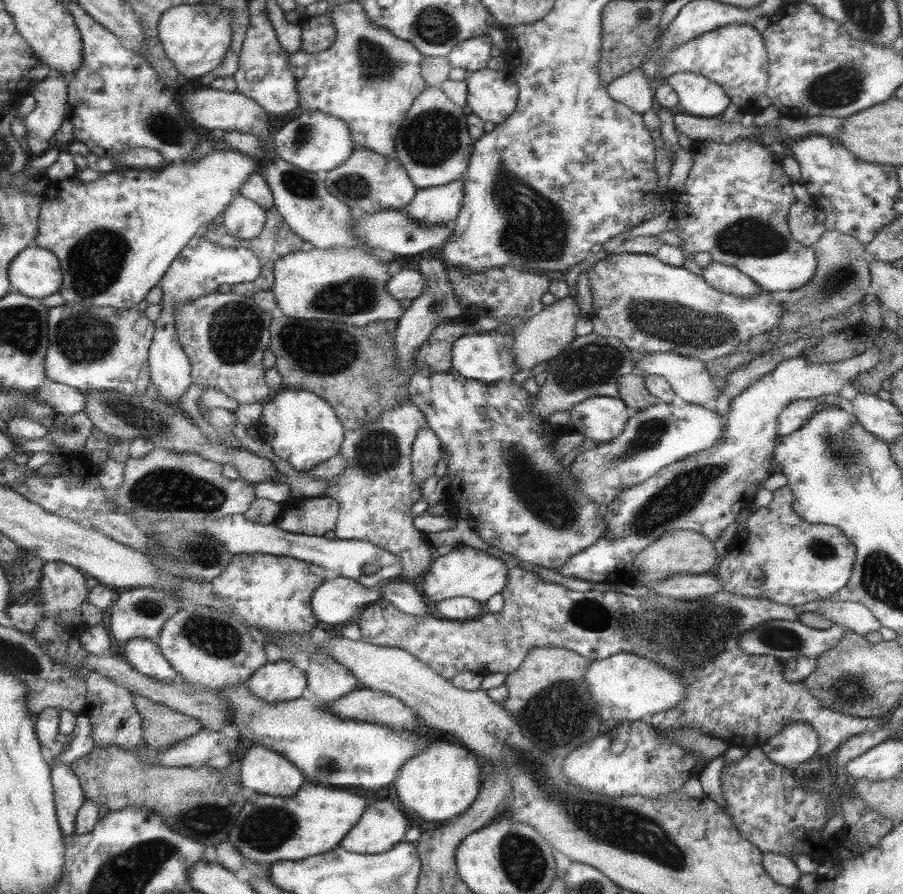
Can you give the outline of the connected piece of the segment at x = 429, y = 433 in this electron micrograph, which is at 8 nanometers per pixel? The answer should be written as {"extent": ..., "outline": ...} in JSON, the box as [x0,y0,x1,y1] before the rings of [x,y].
{"extent":[412,427,442,486],"outline":[[[426,427],[420,430],[412,447],[412,482],[423,486],[434,476],[436,464],[442,454],[442,443],[436,433]]]}

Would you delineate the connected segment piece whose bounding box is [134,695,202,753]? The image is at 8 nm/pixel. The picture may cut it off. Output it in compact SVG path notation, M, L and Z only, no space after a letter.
M135 695L135 707L143 726L141 743L154 753L162 753L175 743L194 736L202 724L166 705Z

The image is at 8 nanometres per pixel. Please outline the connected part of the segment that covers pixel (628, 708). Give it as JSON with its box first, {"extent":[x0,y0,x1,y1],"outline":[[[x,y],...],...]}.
{"extent":[584,651,686,724],"outline":[[[626,651],[591,661],[586,668],[584,681],[596,703],[596,713],[604,724],[648,719],[653,714],[674,708],[686,696],[686,681],[680,673],[666,670],[656,662]]]}

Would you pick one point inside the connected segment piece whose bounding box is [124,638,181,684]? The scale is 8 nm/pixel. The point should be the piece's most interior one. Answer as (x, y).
(143, 654)

